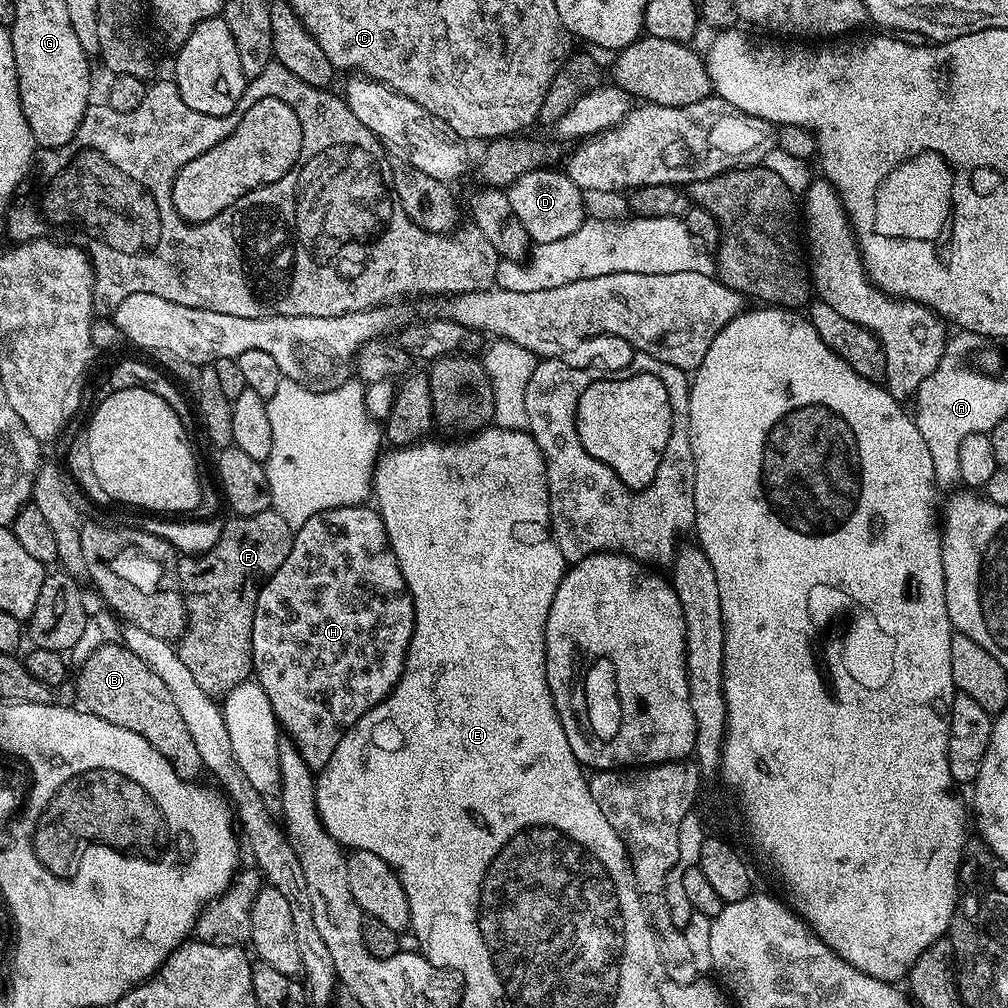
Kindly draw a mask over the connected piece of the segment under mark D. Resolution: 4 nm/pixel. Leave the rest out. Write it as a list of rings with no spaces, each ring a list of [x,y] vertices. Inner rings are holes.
[[[548,166],[536,168],[533,172],[522,174],[506,188],[510,206],[518,216],[518,222],[526,226],[529,241],[536,243],[537,240],[544,246],[558,242],[558,238],[566,238],[566,234],[574,234],[574,230],[578,230],[586,218],[585,193],[574,186],[574,182],[570,182],[567,171],[551,172],[552,170]]]

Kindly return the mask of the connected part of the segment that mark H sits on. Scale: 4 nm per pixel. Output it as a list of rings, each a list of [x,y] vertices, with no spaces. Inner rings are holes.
[[[355,504],[334,510],[322,510],[322,514],[314,514],[310,522],[295,529],[292,549],[290,554],[286,554],[286,562],[282,562],[276,573],[264,581],[258,594],[252,631],[252,670],[256,683],[262,686],[266,698],[270,698],[270,706],[276,715],[277,725],[287,735],[288,732],[292,735],[289,736],[291,743],[295,744],[309,768],[323,770],[338,746],[342,730],[351,728],[354,722],[358,722],[358,718],[362,718],[362,714],[366,714],[374,705],[382,702],[392,693],[392,687],[396,685],[404,669],[404,659],[408,653],[412,631],[415,629],[412,596],[408,593],[408,587],[402,578],[402,570],[398,566],[398,558],[394,558],[384,523],[375,507]]]

